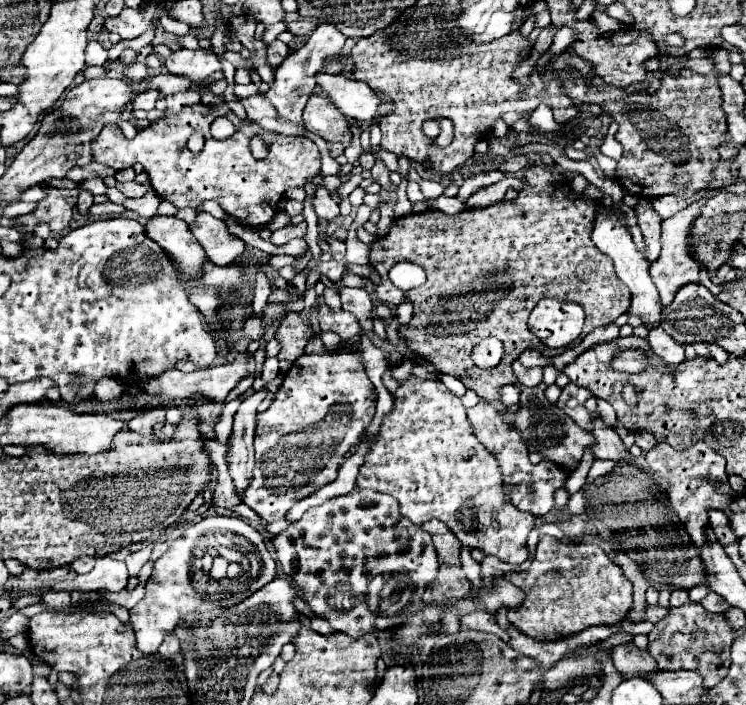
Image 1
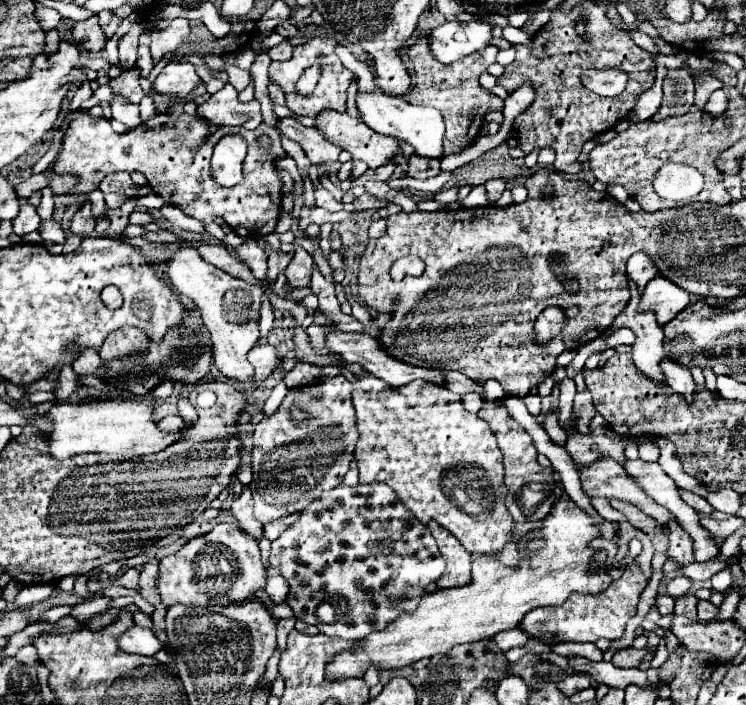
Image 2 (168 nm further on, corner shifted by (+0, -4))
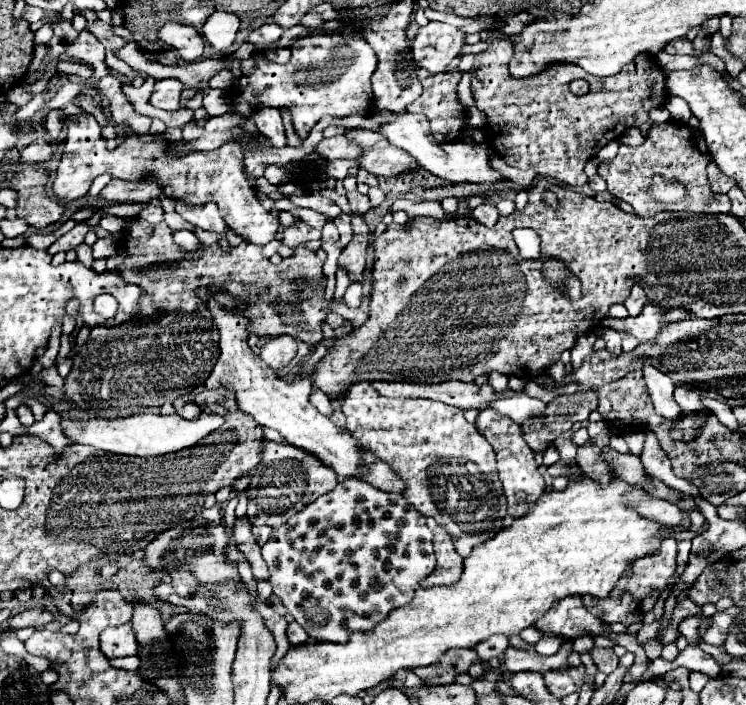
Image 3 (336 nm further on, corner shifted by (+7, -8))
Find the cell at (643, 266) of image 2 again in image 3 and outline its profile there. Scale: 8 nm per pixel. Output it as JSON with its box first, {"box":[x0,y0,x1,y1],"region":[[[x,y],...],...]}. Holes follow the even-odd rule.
{"box":[624,282,646,316],"region":[[[636,282],[636,284],[632,286],[632,292],[630,292],[628,300],[624,302],[624,306],[626,306],[626,308],[628,308],[628,312],[634,316],[634,314],[640,314],[640,312],[642,312],[644,304],[646,304],[646,294],[644,294],[644,288]]]}

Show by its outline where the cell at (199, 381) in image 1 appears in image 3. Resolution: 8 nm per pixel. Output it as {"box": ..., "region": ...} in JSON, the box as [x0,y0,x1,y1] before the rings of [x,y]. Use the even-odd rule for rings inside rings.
{"box":[260,336,296,374],"region":[[[278,336],[274,340],[268,340],[262,346],[260,358],[272,372],[278,374],[282,368],[288,366],[288,362],[294,358],[294,354],[296,354],[294,338],[292,336]]]}

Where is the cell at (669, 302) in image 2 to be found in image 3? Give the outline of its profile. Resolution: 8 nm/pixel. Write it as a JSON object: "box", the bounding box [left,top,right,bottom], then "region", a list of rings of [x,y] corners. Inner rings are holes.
{"box":[604,302,666,342],"region":[[[648,302],[638,316],[628,316],[628,318],[604,318],[604,326],[610,326],[618,332],[628,332],[638,342],[648,342],[658,336],[658,332],[664,328],[664,312],[666,308],[654,302]]]}

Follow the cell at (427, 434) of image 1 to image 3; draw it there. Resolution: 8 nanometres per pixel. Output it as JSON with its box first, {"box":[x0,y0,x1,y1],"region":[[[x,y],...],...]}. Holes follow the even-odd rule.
{"box":[342,382,506,556],"region":[[[356,382],[342,394],[342,412],[346,414],[346,430],[358,442],[358,448],[386,462],[400,476],[406,486],[402,496],[422,516],[432,516],[442,524],[460,556],[470,556],[474,546],[486,542],[504,526],[506,498],[496,472],[496,454],[476,426],[464,418],[460,408],[428,398],[386,398],[370,382]]]}

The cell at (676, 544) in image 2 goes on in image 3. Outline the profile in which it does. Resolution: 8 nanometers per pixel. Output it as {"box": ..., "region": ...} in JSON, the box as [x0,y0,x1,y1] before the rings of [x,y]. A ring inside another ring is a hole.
{"box":[584,538,678,626],"region":[[[664,538],[662,544],[660,544],[660,550],[658,554],[650,556],[650,558],[640,558],[638,562],[634,562],[634,568],[632,568],[632,574],[630,578],[622,578],[618,582],[618,586],[612,590],[612,596],[608,598],[590,598],[590,596],[584,596],[584,606],[594,614],[598,616],[602,622],[608,622],[608,624],[614,624],[614,622],[622,622],[626,626],[642,620],[642,616],[646,612],[650,612],[654,608],[654,604],[658,602],[660,594],[668,588],[668,580],[674,576],[678,564],[676,564],[676,540],[674,538]]]}

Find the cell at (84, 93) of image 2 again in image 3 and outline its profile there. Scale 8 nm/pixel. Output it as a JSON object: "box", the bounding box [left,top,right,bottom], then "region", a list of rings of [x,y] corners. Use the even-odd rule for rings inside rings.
{"box":[68,30,110,83],"region":[[[82,30],[82,34],[74,40],[74,44],[68,48],[68,56],[72,60],[84,60],[93,68],[93,75],[86,80],[86,83],[97,83],[104,76],[110,74],[110,68],[104,60],[104,46],[98,42],[98,38],[90,30]]]}

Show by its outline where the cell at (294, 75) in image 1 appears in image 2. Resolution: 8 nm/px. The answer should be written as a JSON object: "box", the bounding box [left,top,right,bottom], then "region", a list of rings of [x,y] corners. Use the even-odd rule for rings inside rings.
{"box":[297,64,319,96],"region":[[[315,64],[315,66],[307,68],[307,70],[303,72],[303,76],[299,78],[299,82],[297,82],[297,92],[303,94],[303,96],[309,96],[309,94],[315,90],[317,80],[319,80],[319,66]]]}

